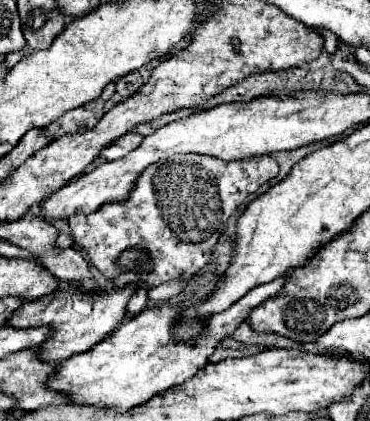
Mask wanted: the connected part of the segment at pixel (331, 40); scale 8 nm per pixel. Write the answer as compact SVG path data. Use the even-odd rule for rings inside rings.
M318 28L318 30L320 30L320 34L324 36L324 50L326 50L328 54L336 54L338 48L340 48L338 36L336 36L334 32L330 32L330 30L324 30L324 28Z

